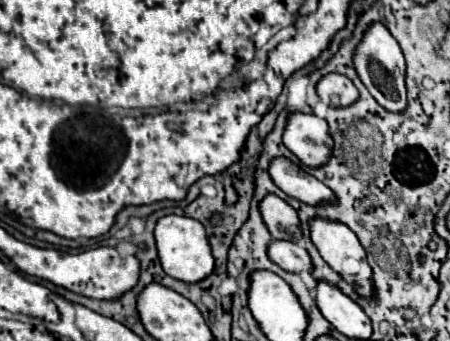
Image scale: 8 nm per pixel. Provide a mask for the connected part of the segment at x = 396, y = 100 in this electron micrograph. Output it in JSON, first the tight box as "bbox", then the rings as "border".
{"bbox":[354,22,408,114],"border":[[[374,22],[370,26],[370,30],[364,34],[362,42],[356,48],[354,66],[356,66],[356,72],[358,72],[360,80],[368,88],[368,92],[374,96],[374,100],[384,110],[396,112],[396,114],[406,110],[408,98],[406,98],[406,84],[404,84],[404,76],[406,76],[404,54],[400,50],[398,42],[394,40],[394,36],[388,32],[388,28],[382,22]]]}

